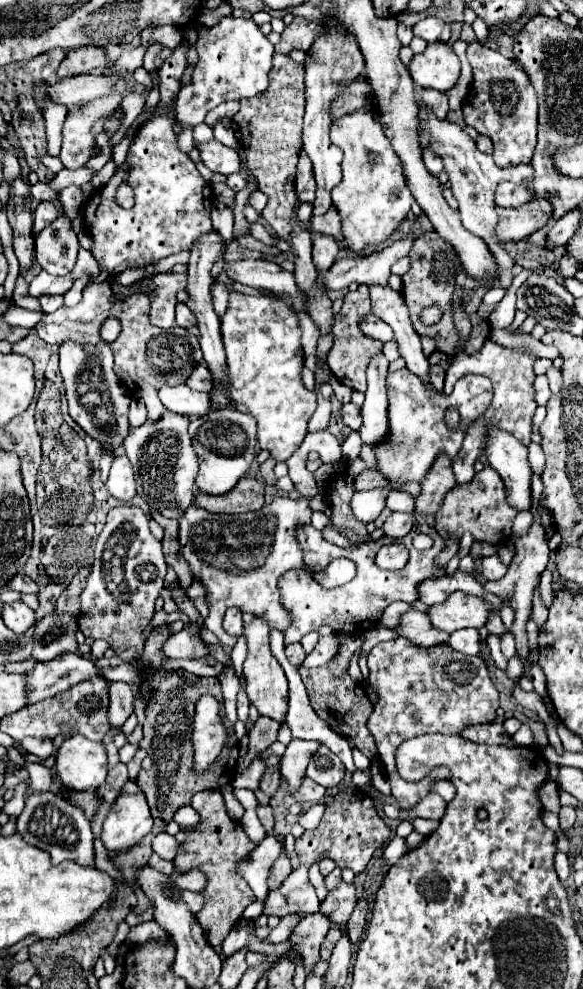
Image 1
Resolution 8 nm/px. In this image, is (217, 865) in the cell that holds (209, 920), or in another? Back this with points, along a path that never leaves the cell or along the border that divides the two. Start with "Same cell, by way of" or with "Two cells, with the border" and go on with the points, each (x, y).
Same cell, by way of (222, 894)

